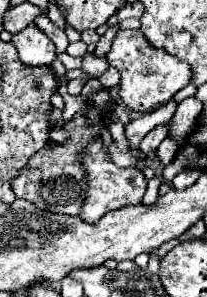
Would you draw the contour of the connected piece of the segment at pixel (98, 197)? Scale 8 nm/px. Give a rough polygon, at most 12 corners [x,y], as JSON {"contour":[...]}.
{"contour":[[93,138],[81,156],[87,174],[81,220],[141,204],[143,172],[115,166]]}

